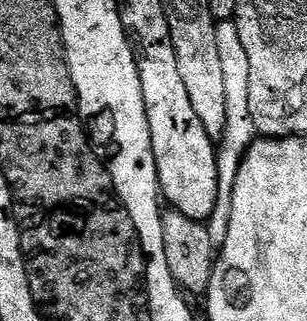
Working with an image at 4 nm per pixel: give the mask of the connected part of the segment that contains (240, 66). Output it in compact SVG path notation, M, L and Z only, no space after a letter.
M236 21L217 23L217 39L219 40L219 61L223 67L223 80L227 91L227 128L225 137L220 139L217 151L217 179L219 192L215 200L215 212L205 222L214 251L221 251L227 244L227 232L231 229L231 210L235 204L235 176L239 176L241 161L254 144L257 129L251 116L251 104L247 100L251 88L251 64L247 60L247 51L243 48L243 40L239 40Z

